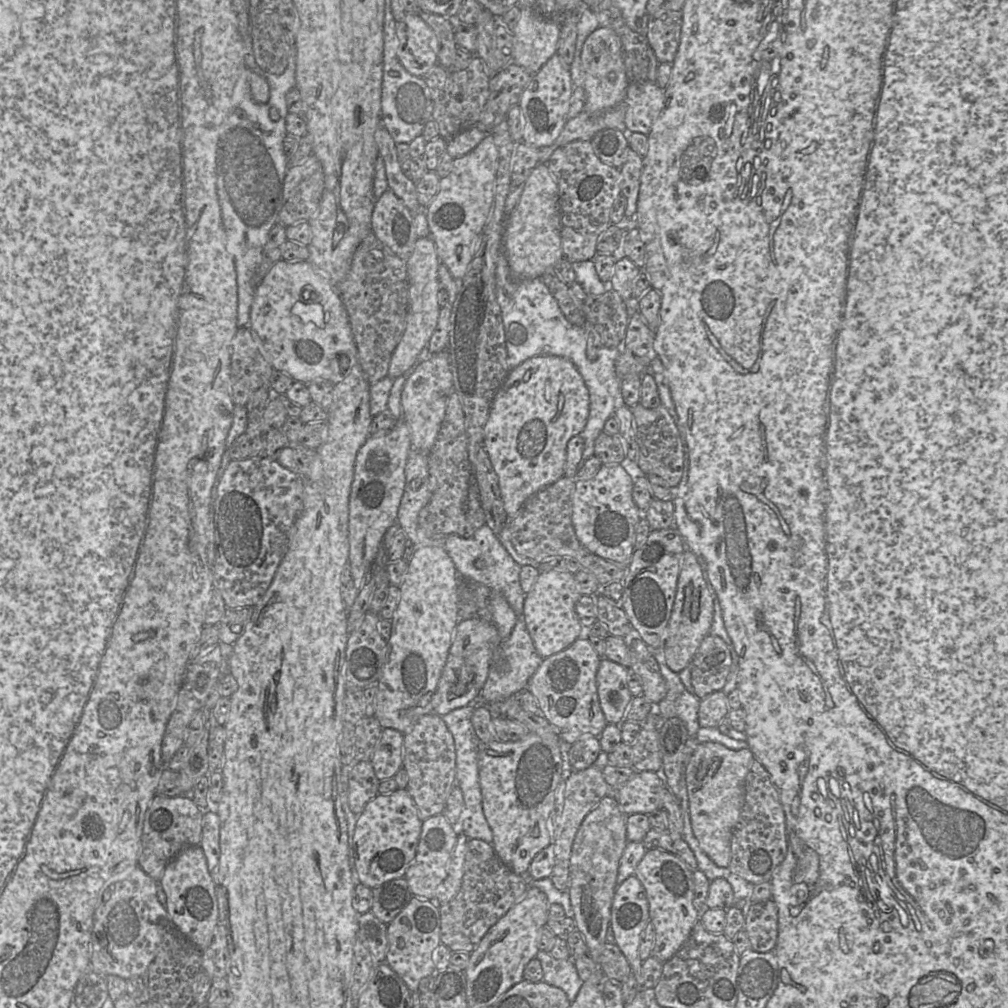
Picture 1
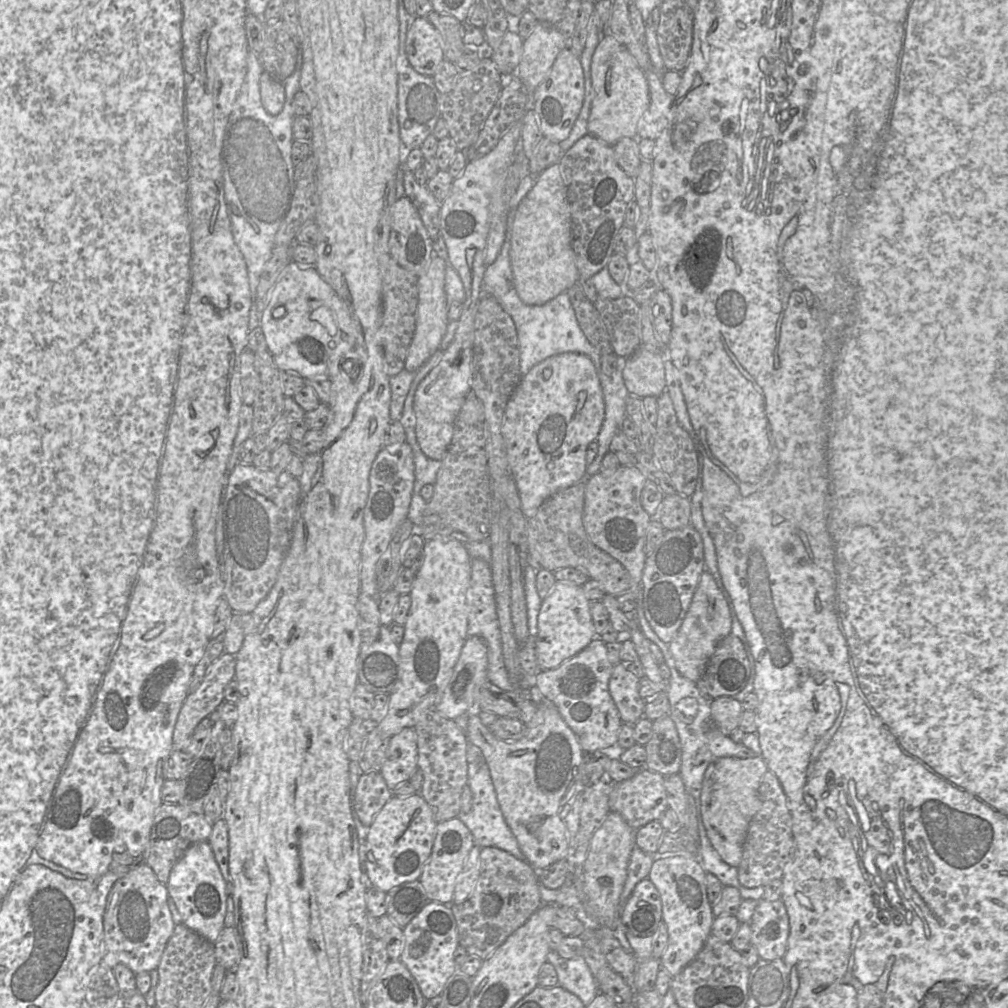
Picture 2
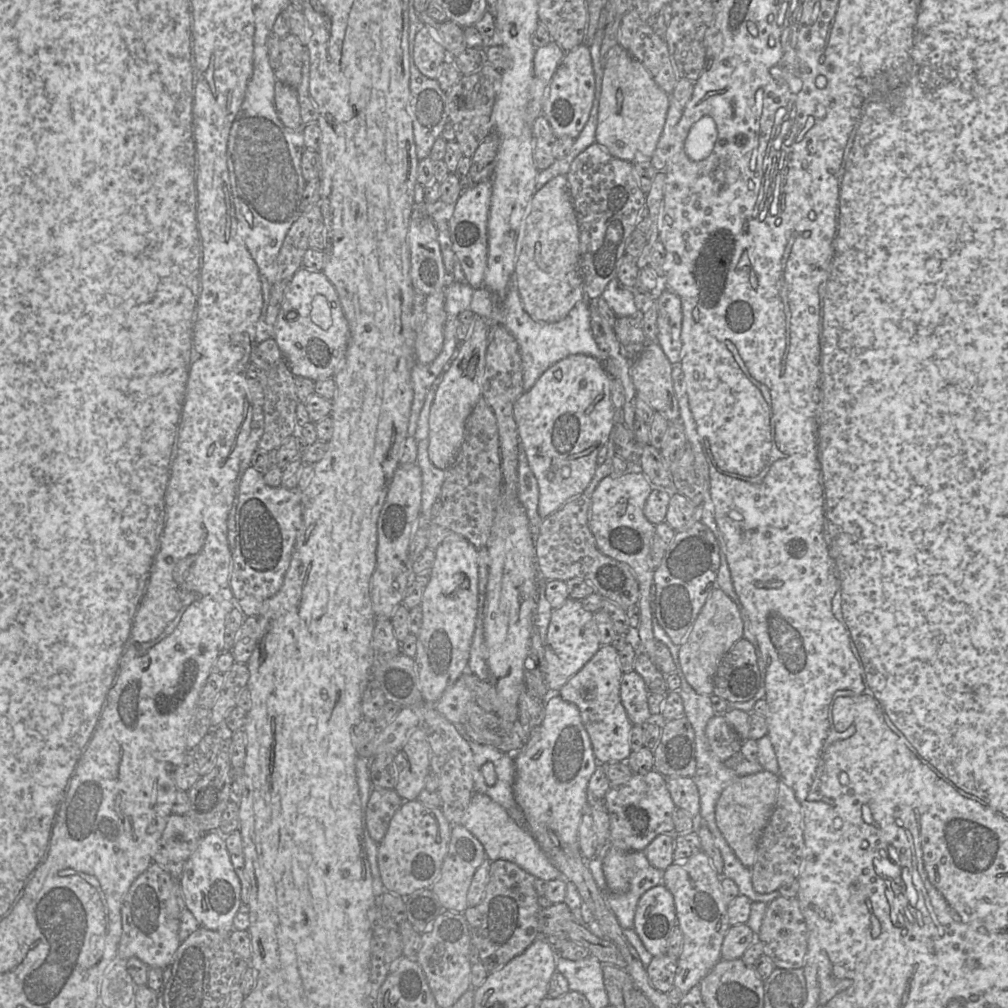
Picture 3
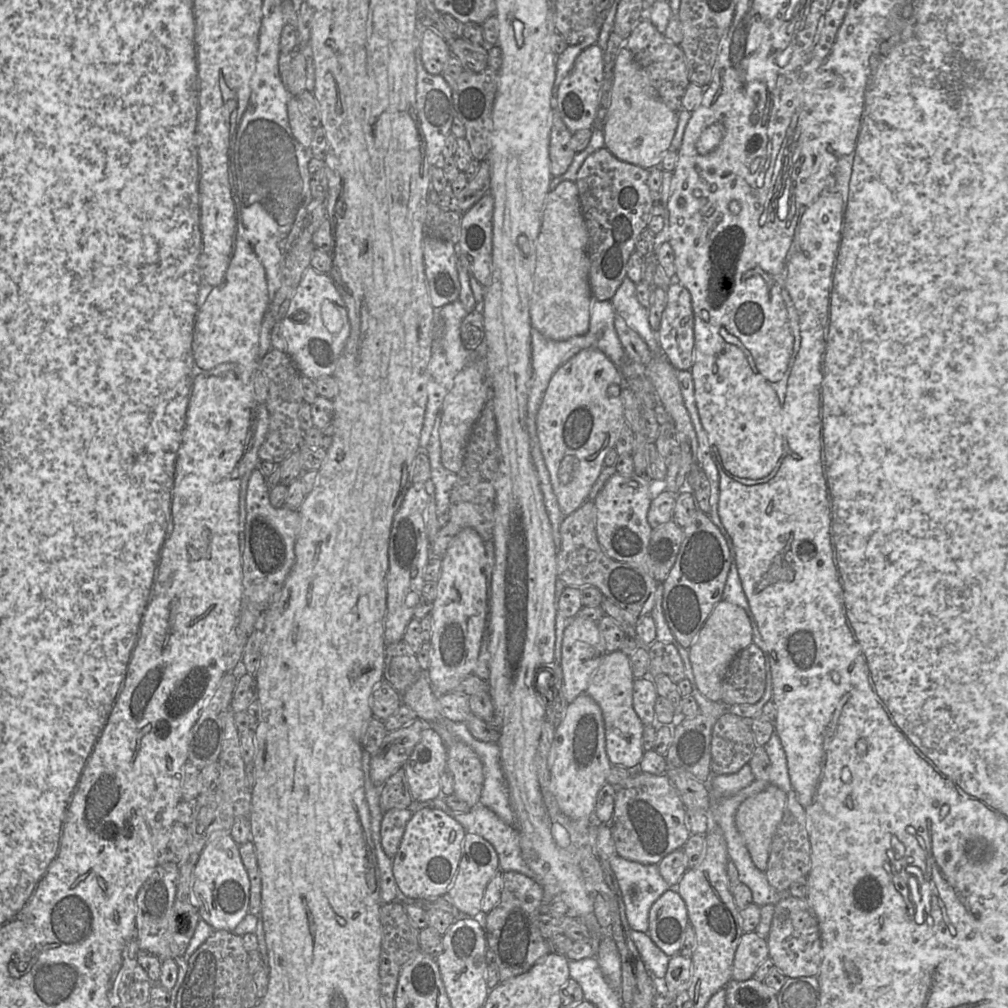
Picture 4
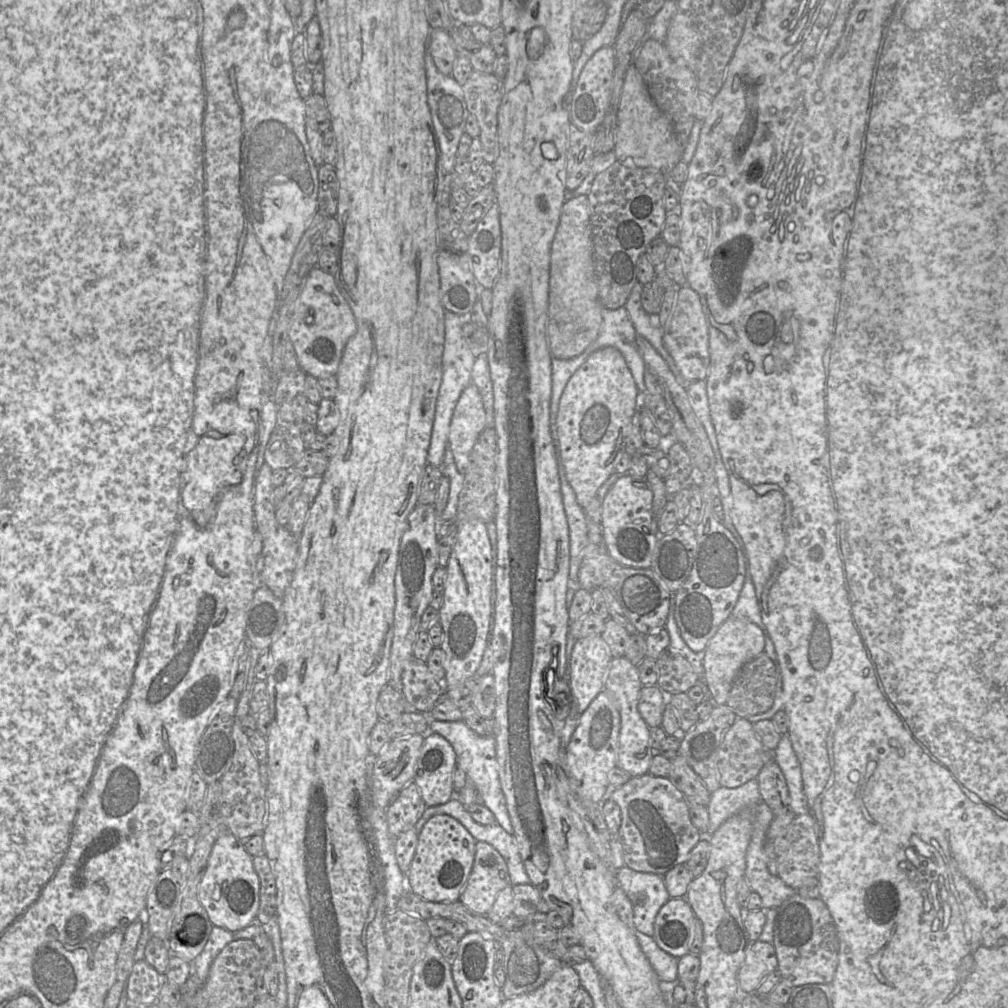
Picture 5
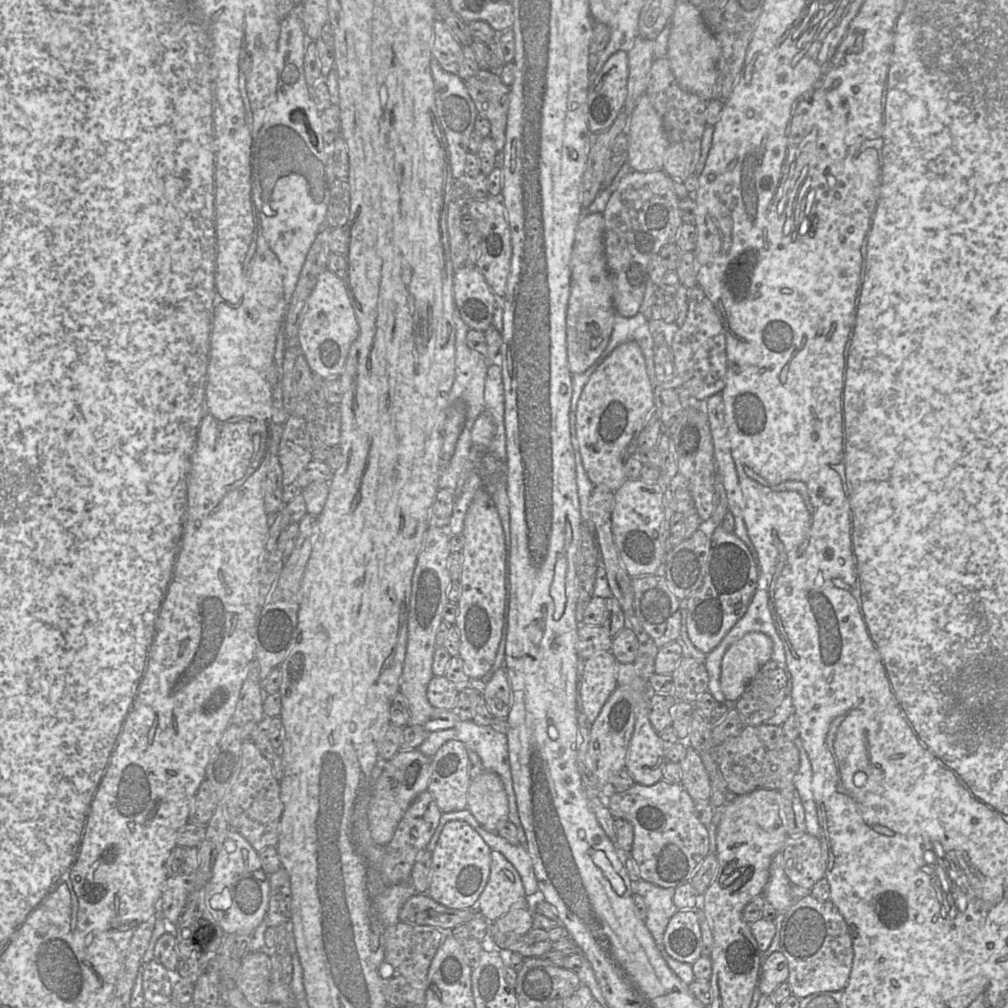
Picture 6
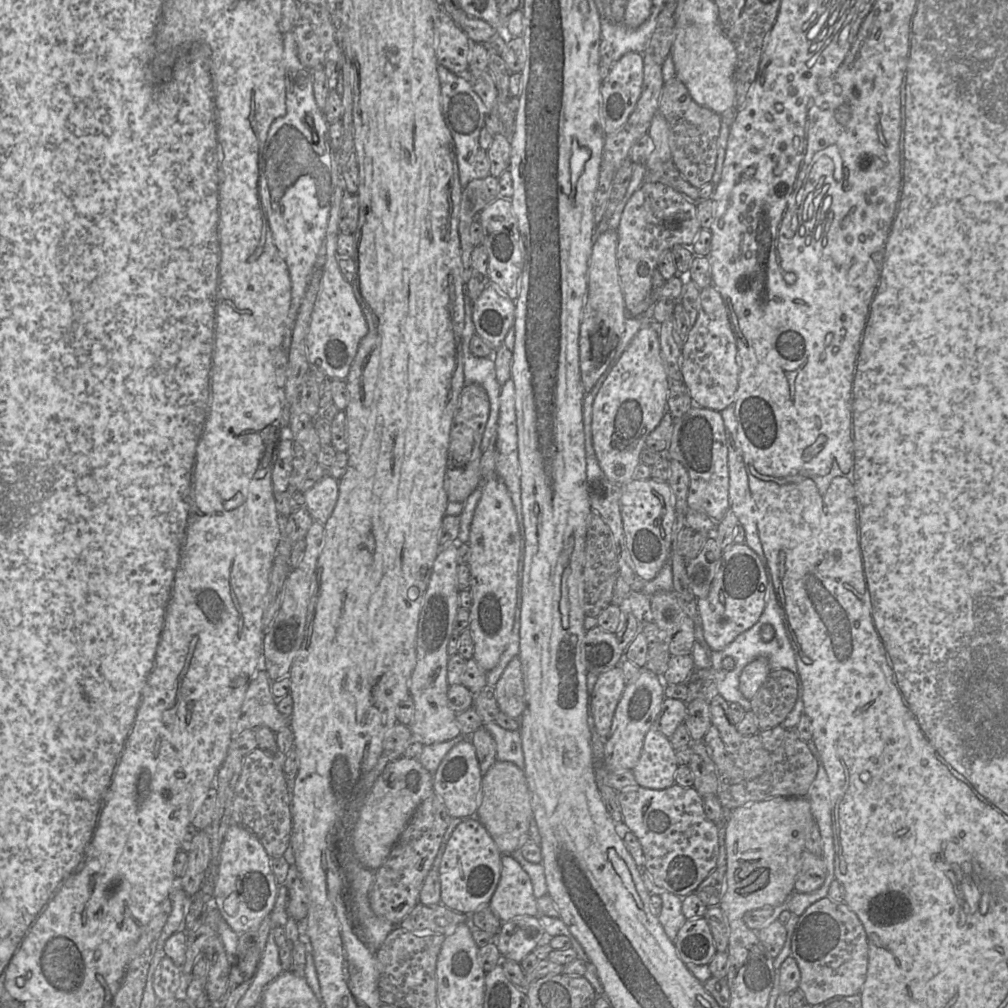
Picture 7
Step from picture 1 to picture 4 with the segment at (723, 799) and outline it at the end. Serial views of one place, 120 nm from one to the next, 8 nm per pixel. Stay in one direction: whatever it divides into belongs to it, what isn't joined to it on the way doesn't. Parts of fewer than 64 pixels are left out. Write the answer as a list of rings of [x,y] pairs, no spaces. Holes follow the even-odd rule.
[[[769,784],[759,793],[747,797],[735,813],[735,824],[747,847],[755,866],[765,872],[767,868],[770,846],[775,831],[782,820],[787,794],[773,784]]]

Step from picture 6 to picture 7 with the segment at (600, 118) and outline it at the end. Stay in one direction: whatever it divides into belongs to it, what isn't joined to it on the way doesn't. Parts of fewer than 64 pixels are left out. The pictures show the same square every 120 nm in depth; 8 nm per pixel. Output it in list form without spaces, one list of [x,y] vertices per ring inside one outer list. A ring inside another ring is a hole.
[[[627,52],[615,61],[600,86],[602,130],[610,134],[629,119],[643,84],[643,53]]]

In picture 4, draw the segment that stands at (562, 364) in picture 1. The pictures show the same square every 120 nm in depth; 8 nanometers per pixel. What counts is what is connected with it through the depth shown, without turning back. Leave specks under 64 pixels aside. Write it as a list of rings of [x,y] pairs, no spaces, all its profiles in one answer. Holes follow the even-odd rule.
[[[596,348],[581,350],[561,365],[551,377],[536,416],[536,437],[549,472],[550,482],[559,508],[564,516],[577,510],[604,468],[607,453],[628,425],[621,398],[623,388],[628,388],[620,368]]]

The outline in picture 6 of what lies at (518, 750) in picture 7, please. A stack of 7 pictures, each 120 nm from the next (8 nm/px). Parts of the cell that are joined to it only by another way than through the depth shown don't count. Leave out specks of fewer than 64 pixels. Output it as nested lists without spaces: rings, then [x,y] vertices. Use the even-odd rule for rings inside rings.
[[[472,721],[459,722],[454,729],[456,740],[479,755],[486,771],[500,777],[508,798],[508,820],[516,827],[522,827],[512,784],[506,734],[493,730],[490,725],[480,726]]]

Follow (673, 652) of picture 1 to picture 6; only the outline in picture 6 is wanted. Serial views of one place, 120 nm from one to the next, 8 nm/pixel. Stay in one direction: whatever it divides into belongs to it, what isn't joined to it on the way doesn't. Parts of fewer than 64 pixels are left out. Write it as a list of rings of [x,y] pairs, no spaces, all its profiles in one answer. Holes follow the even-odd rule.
[[[750,632],[728,647],[721,661],[720,688],[727,701],[735,702],[760,668],[771,660],[772,642],[761,632]]]

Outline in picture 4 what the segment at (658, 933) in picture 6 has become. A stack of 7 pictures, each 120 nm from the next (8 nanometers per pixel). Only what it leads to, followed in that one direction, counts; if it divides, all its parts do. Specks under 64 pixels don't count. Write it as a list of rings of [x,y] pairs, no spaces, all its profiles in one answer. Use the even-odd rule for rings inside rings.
[[[616,855],[610,859],[610,866],[620,889],[630,928],[648,933],[650,908],[653,903],[671,887],[662,878],[657,865],[642,864]]]

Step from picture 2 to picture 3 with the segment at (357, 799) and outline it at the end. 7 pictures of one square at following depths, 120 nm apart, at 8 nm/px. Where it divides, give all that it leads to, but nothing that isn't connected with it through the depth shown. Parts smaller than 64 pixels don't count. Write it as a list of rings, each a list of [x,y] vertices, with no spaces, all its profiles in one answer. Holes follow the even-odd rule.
[[[373,787],[367,807],[365,809],[365,822],[368,825],[368,829],[371,837],[377,842],[380,843],[385,837],[390,821],[397,810],[400,808],[403,801],[411,801],[404,800],[400,797],[400,795],[394,789],[385,789],[380,787]]]

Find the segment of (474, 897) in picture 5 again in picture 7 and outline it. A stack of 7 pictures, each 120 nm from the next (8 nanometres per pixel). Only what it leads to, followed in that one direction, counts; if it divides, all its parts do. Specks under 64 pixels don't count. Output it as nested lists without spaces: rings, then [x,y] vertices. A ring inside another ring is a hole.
[[[502,855],[501,861],[501,877],[488,906],[503,923],[523,916],[538,916],[529,875],[511,855]]]

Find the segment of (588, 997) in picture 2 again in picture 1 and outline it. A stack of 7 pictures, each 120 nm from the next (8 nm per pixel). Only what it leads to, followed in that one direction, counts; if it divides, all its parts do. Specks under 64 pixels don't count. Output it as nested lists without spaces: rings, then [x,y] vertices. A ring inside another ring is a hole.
[[[539,950],[536,957],[542,965],[543,981],[562,989],[572,1003],[584,983],[573,960],[556,959],[550,952],[543,950]]]

